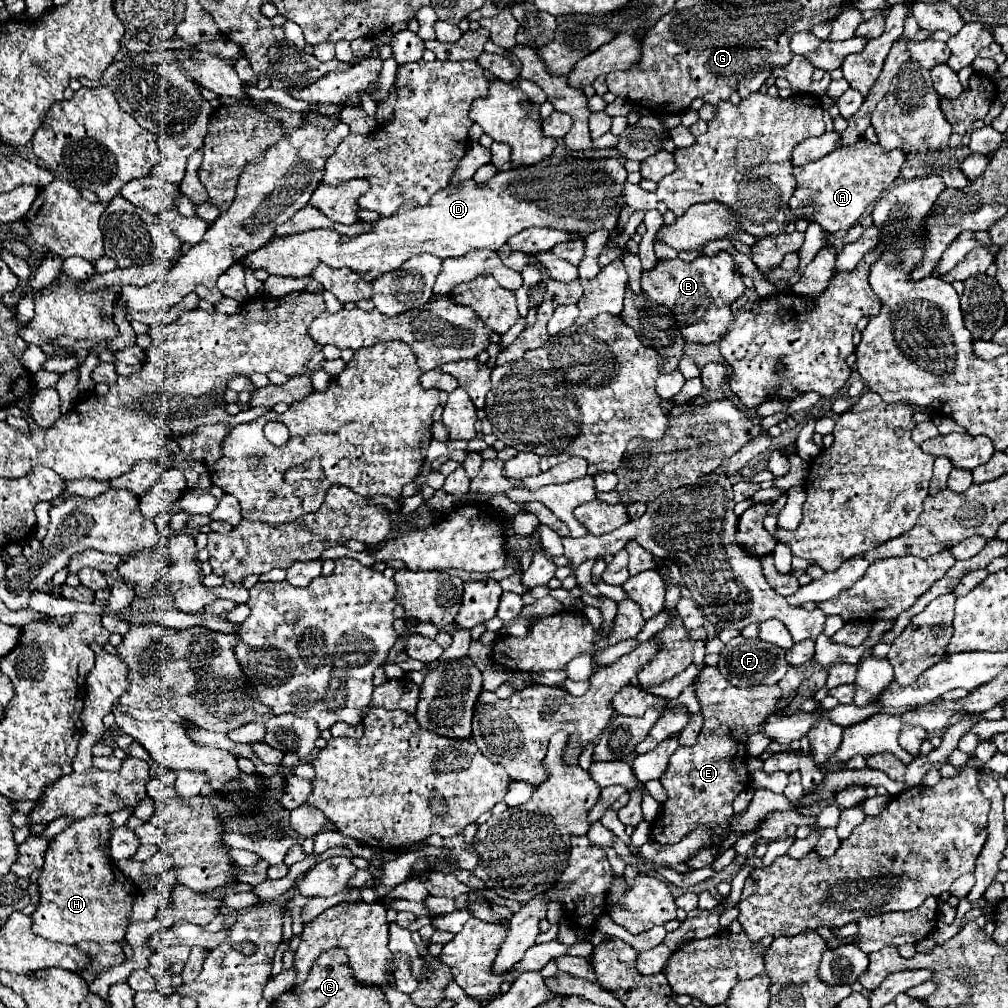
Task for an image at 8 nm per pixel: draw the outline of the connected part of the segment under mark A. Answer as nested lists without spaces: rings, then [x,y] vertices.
[[[860,139],[854,145],[836,149],[834,153],[800,165],[794,169],[794,177],[798,187],[790,197],[790,209],[796,217],[816,221],[828,233],[848,231],[854,227],[860,217],[864,217],[866,209],[876,203],[882,191],[886,191],[896,179],[898,171],[904,163],[902,151],[886,153],[878,143],[870,143],[868,139]]]

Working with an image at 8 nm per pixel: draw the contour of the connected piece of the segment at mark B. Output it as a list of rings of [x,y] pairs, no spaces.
[[[720,251],[714,257],[698,257],[694,261],[670,259],[660,261],[652,271],[646,271],[640,279],[642,291],[656,303],[666,305],[680,327],[686,341],[692,343],[716,343],[720,341],[732,323],[732,303],[744,295],[744,275],[736,269],[734,257],[728,251]]]

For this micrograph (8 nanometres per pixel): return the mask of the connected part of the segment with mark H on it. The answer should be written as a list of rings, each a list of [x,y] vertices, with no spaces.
[[[90,815],[86,819],[74,821],[62,833],[54,837],[50,849],[44,855],[42,875],[38,877],[40,887],[40,903],[32,917],[32,931],[44,939],[78,945],[80,941],[94,941],[94,943],[120,943],[126,937],[130,925],[132,905],[138,897],[138,887],[132,879],[128,879],[110,857],[110,837],[112,837],[112,819],[110,815]]]

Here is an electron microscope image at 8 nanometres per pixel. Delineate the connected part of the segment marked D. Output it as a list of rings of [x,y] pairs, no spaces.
[[[560,159],[560,161],[540,161],[530,167],[514,167],[506,171],[498,171],[490,181],[478,185],[474,181],[464,181],[462,187],[456,189],[444,189],[436,193],[428,205],[414,207],[404,205],[398,209],[398,213],[390,219],[380,217],[374,223],[374,229],[362,235],[356,235],[352,239],[338,235],[330,229],[314,229],[300,235],[290,237],[274,237],[270,239],[262,249],[252,251],[244,257],[242,265],[250,269],[264,269],[270,275],[284,275],[284,277],[306,277],[312,273],[312,269],[318,265],[318,261],[324,261],[330,267],[348,267],[354,273],[362,275],[368,281],[378,279],[382,273],[388,273],[392,269],[398,269],[406,259],[410,259],[414,253],[432,253],[440,259],[446,257],[462,257],[472,249],[490,249],[498,251],[508,237],[530,229],[530,227],[546,227],[546,229],[560,229],[568,233],[580,233],[582,237],[588,235],[594,229],[606,229],[614,231],[616,223],[620,219],[620,211],[626,207],[624,203],[624,183],[626,183],[626,169],[616,159]]]

